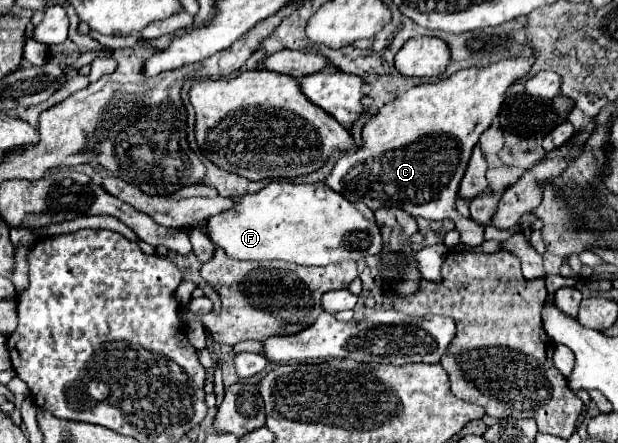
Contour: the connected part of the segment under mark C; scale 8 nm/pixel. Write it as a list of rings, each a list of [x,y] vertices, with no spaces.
[[[531,55],[515,57],[481,69],[463,69],[437,83],[411,87],[375,115],[369,115],[361,131],[361,147],[337,159],[325,185],[349,201],[363,201],[373,211],[389,205],[405,209],[411,217],[451,219],[461,231],[461,243],[481,245],[485,227],[461,217],[455,209],[459,183],[481,133],[501,111],[507,87],[525,77],[531,65]]]

